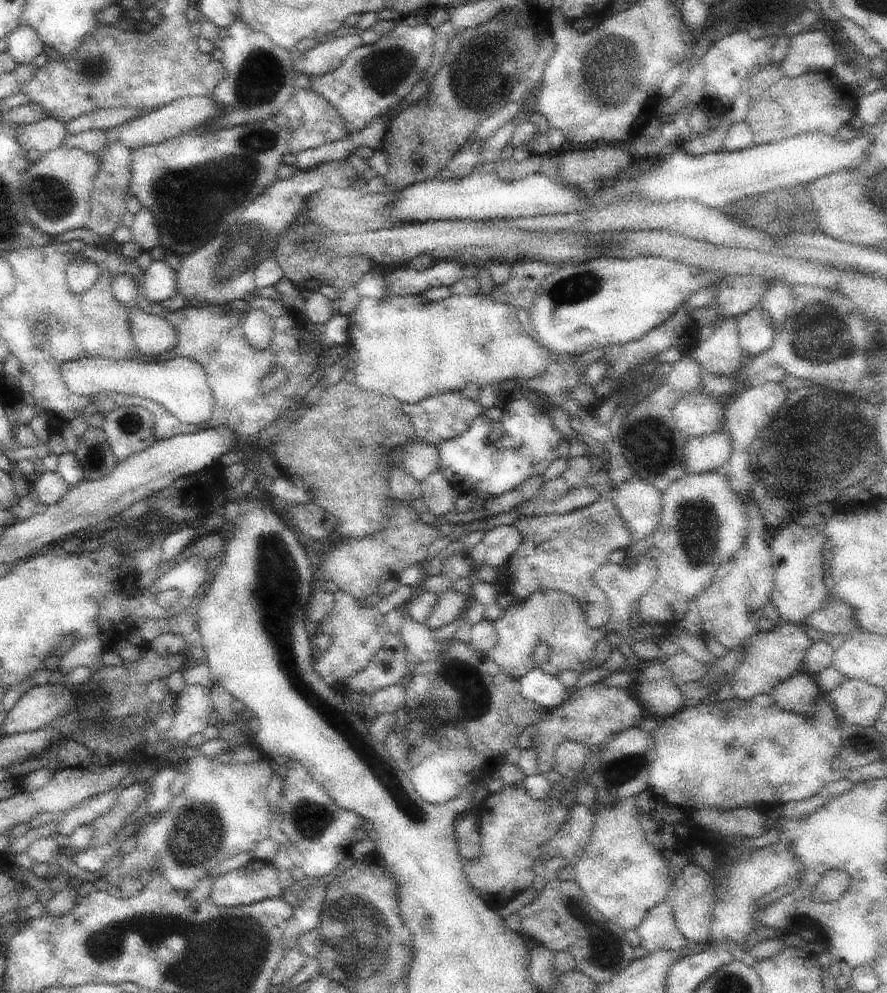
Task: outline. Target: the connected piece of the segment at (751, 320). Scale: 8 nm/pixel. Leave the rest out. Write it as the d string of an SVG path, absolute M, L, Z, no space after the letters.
M761 306L751 308L747 314L737 318L737 330L739 330L739 344L745 358L763 356L777 340L777 332L773 328L773 320L769 312L765 312Z

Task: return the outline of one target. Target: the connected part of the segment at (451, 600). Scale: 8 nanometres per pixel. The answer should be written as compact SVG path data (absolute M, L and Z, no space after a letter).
M447 588L439 596L439 600L437 600L437 604L435 604L429 620L425 622L427 628L437 630L437 628L441 628L441 626L445 626L445 624L449 624L449 622L453 622L457 618L463 618L463 612L469 608L469 604L471 602L465 600L463 594L459 594L453 588Z

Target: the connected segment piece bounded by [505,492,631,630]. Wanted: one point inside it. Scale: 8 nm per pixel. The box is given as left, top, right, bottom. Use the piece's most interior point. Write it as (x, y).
(558, 552)

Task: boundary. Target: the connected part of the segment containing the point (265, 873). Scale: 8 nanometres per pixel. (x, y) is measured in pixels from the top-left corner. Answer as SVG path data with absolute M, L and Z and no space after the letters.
M251 860L245 868L217 876L209 896L217 906L237 908L281 898L283 890L277 882L277 868L271 862Z

